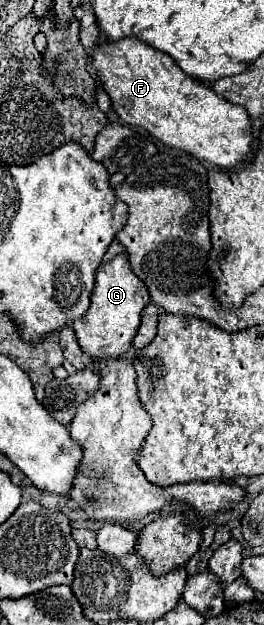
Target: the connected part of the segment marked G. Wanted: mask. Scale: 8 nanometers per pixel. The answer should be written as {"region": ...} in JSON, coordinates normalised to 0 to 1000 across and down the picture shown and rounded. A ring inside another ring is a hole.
{"region":[[[458,403],[428,416],[390,419],[367,429],[360,464],[345,470],[345,490],[277,518],[307,560],[330,570],[375,573],[375,576],[466,570],[496,557],[504,538],[519,534],[519,525],[534,518],[534,499],[564,483],[572,480],[564,480],[564,467],[549,454],[496,435],[481,403]]]}

